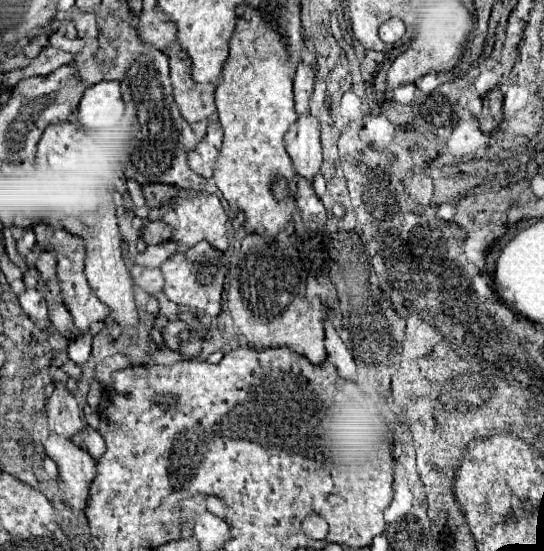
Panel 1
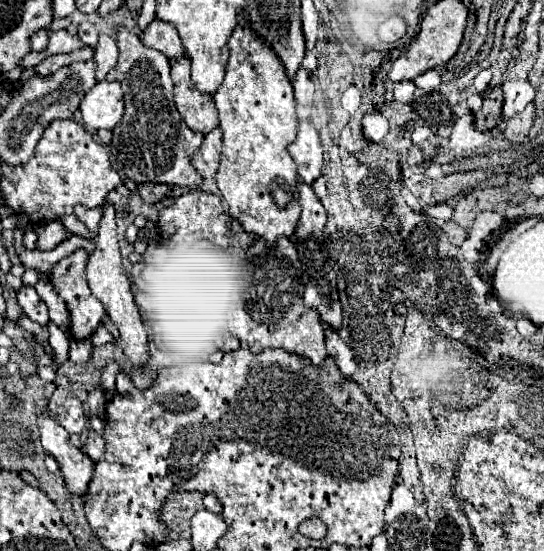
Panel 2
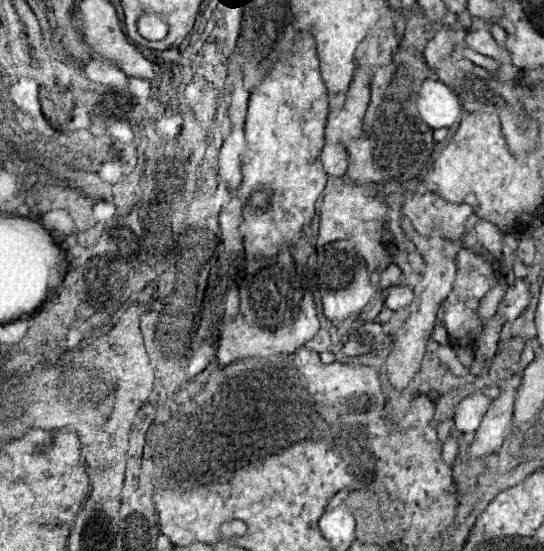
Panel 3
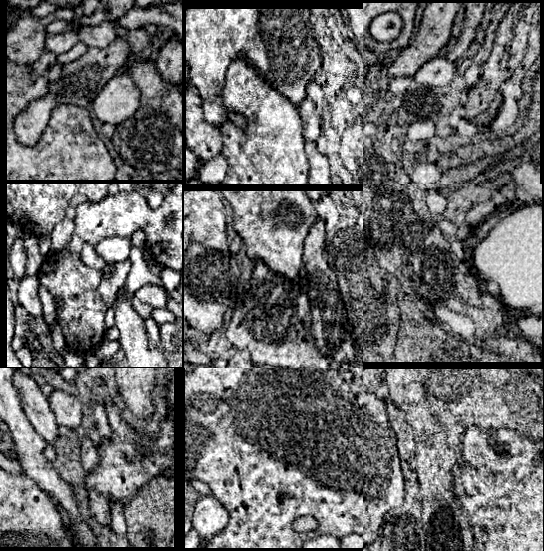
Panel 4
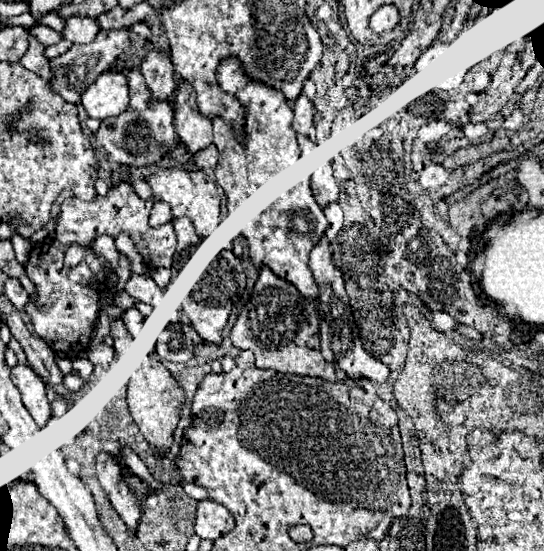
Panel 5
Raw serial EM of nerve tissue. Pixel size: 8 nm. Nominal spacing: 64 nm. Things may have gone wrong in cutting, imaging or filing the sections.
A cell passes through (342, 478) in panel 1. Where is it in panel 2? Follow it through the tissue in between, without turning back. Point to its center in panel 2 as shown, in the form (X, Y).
(259, 431)

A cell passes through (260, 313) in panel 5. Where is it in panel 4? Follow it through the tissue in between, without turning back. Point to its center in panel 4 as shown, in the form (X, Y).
(273, 322)

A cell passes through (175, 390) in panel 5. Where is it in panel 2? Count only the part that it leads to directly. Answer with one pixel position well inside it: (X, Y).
(108, 280)

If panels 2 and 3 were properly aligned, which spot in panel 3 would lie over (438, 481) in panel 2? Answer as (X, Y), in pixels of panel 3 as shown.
(105, 481)

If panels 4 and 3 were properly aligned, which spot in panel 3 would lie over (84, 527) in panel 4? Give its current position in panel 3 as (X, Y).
(451, 531)

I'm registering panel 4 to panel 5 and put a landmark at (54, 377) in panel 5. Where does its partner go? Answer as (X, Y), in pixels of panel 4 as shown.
(52, 380)

